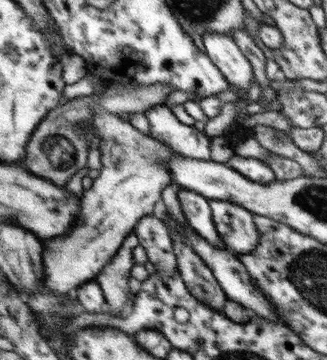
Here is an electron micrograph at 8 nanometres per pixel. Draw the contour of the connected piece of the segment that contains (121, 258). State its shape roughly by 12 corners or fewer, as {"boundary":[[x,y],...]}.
{"boundary":[[132,232],[98,274],[108,308],[126,315],[133,303]]}

